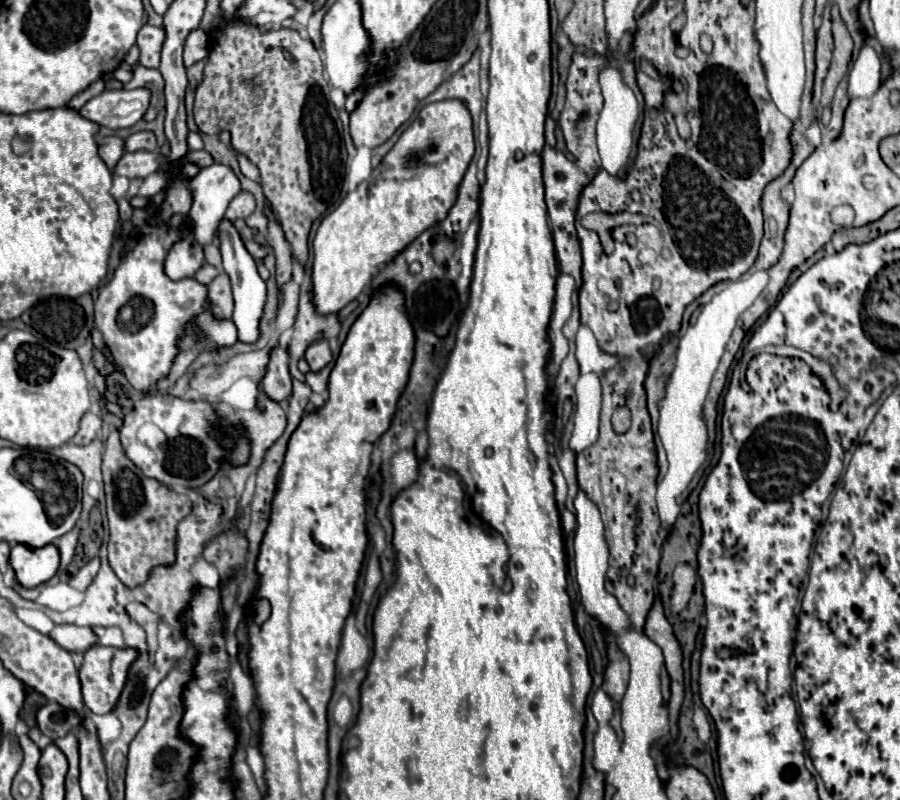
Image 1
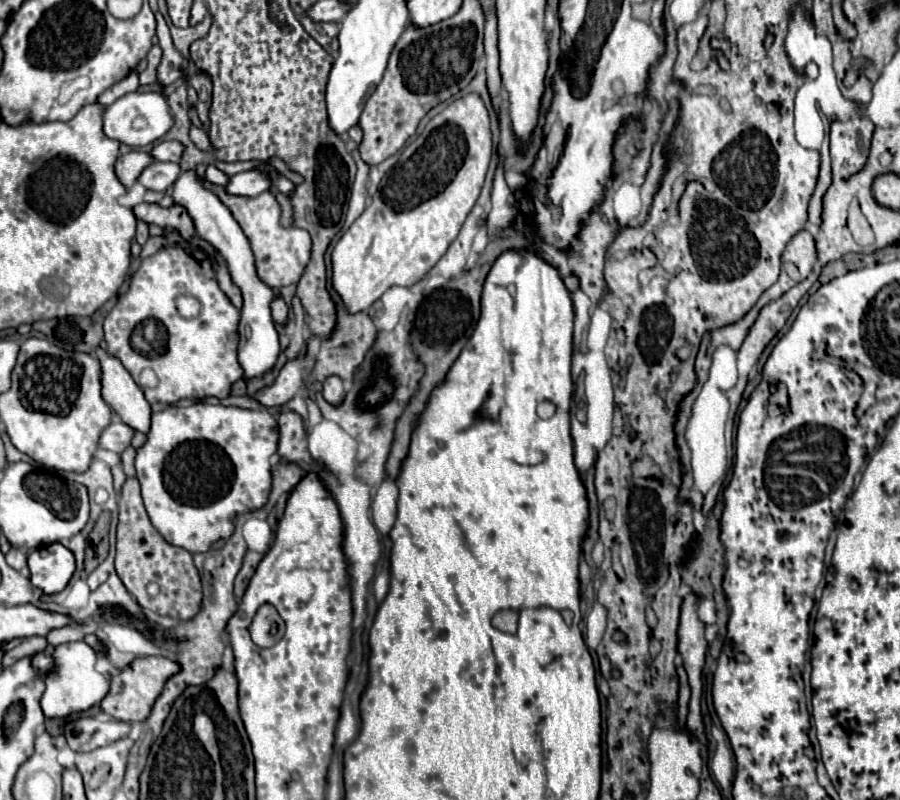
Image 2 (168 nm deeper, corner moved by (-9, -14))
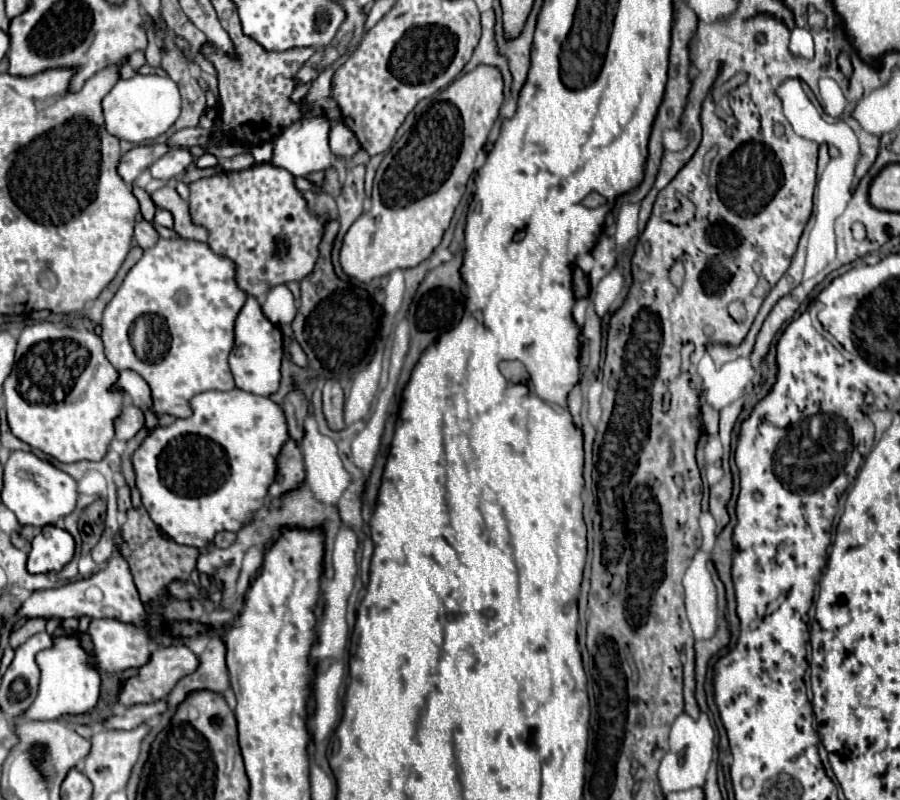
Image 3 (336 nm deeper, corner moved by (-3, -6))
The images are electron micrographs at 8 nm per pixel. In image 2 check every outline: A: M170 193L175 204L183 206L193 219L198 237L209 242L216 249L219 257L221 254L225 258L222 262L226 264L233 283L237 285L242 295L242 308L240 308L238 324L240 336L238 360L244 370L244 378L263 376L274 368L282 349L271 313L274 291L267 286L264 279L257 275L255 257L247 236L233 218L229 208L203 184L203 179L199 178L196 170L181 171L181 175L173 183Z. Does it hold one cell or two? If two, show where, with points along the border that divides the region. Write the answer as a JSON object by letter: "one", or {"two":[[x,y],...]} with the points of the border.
{"A":"one"}

